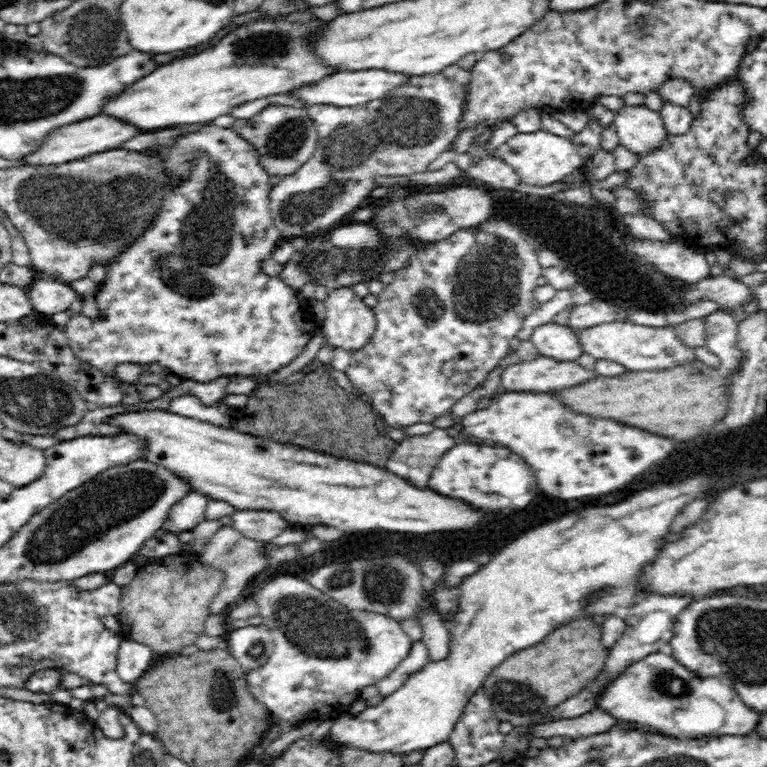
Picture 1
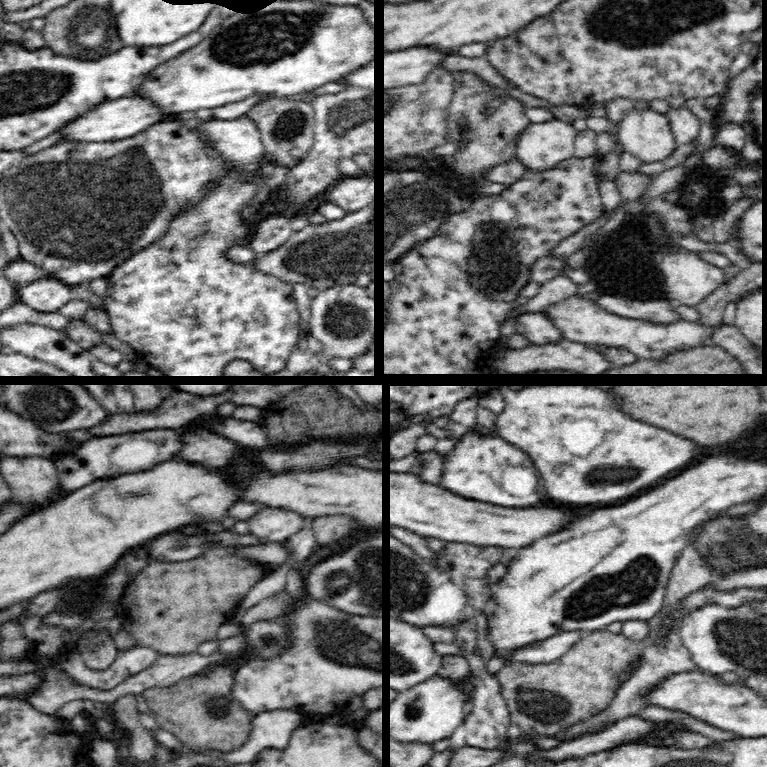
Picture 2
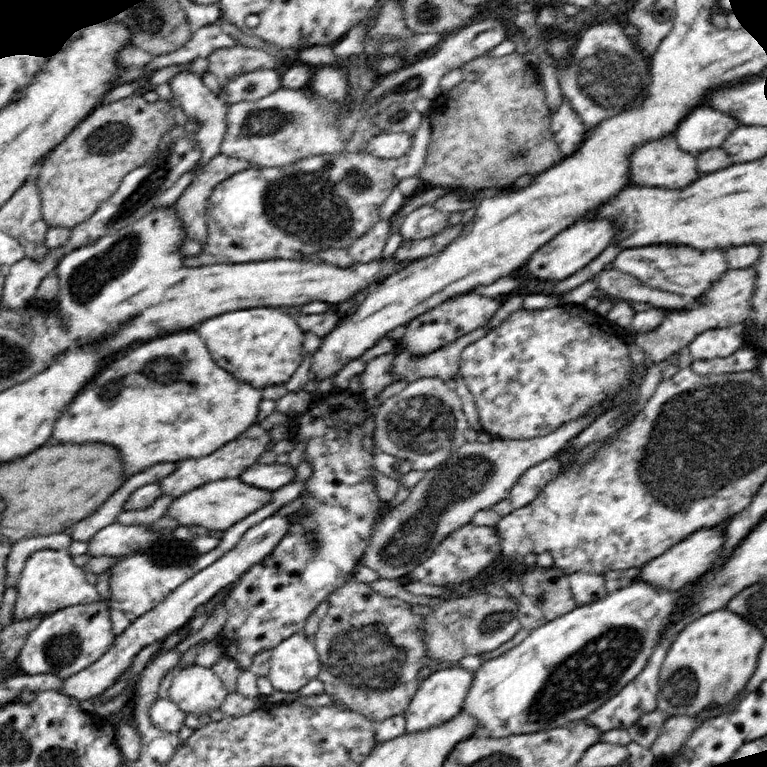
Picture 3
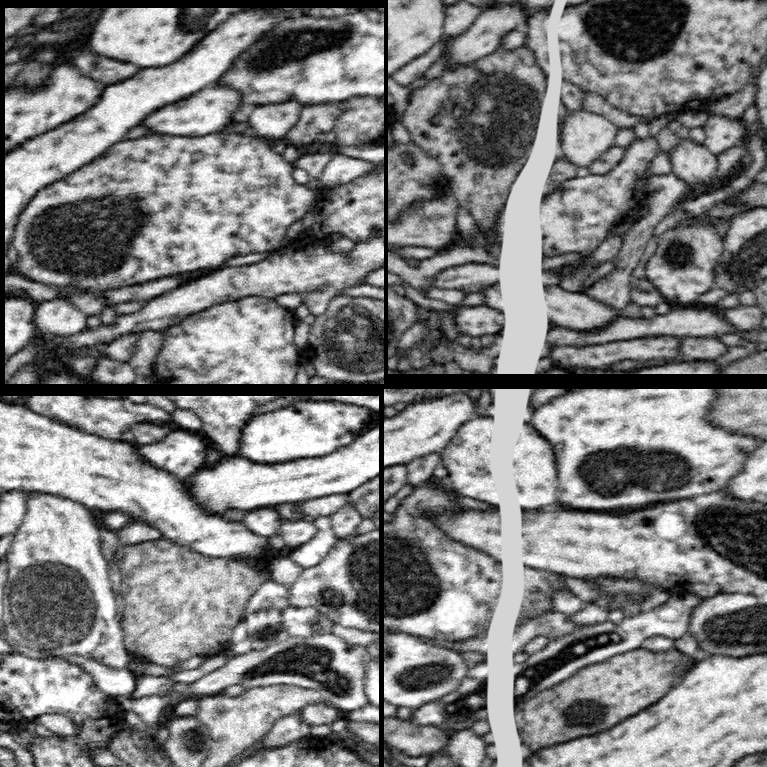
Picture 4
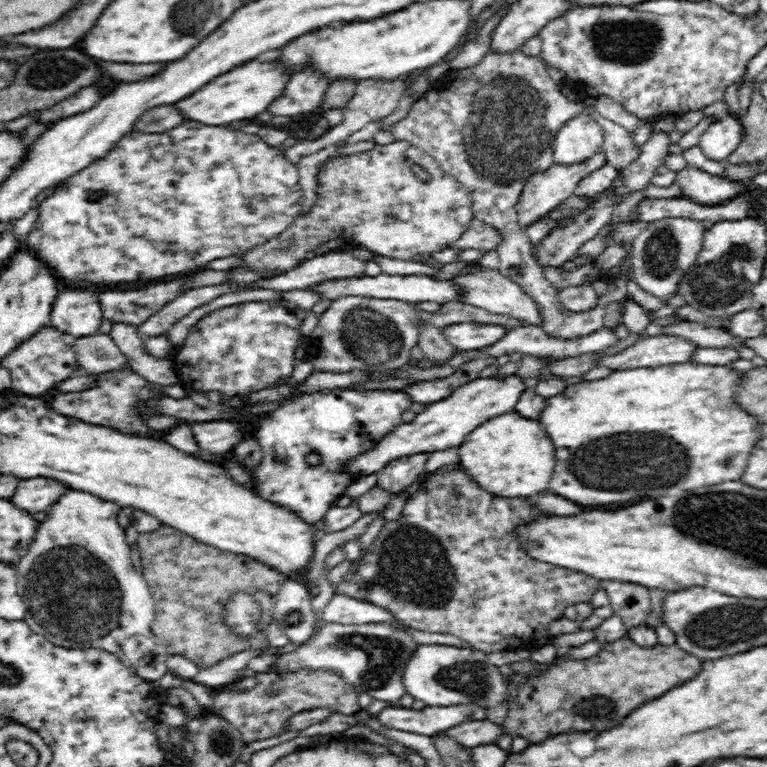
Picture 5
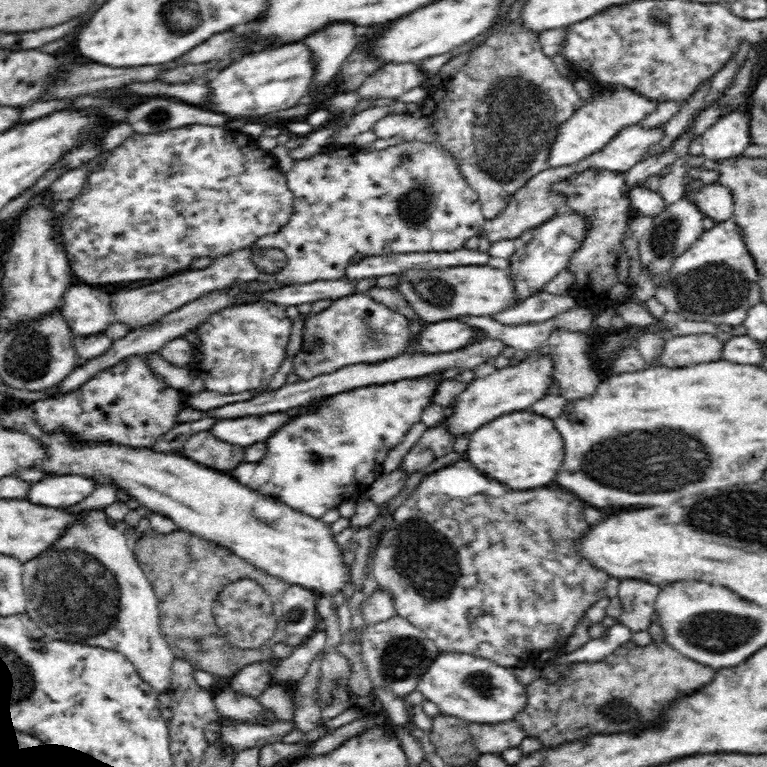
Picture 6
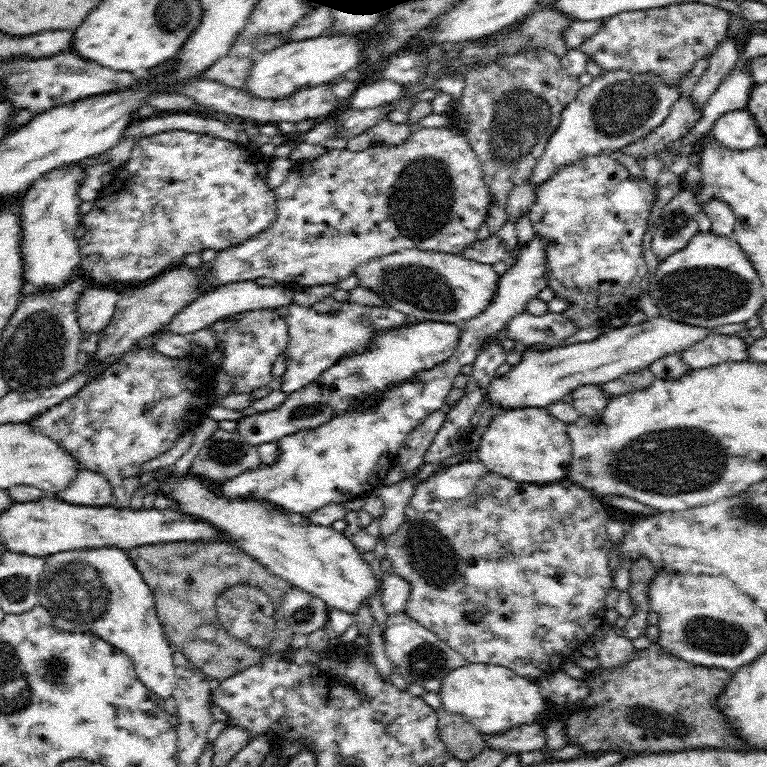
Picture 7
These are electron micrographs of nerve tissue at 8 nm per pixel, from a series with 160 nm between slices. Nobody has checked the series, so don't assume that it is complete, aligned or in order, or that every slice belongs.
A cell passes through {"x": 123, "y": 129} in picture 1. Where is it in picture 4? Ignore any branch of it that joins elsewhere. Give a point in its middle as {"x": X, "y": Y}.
{"x": 208, "y": 111}

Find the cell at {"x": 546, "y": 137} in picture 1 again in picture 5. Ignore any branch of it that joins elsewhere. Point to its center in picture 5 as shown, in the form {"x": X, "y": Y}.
{"x": 580, "y": 139}

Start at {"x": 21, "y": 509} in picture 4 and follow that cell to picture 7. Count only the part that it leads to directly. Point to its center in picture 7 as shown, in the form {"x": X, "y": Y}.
{"x": 91, "y": 489}

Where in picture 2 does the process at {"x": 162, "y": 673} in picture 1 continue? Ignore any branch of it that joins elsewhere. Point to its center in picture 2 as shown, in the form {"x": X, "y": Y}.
{"x": 201, "y": 712}

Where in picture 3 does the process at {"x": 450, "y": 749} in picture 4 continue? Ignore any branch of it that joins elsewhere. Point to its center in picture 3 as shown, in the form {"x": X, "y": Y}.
{"x": 189, "y": 91}

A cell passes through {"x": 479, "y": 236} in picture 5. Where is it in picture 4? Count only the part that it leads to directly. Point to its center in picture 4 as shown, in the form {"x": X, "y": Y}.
{"x": 316, "y": 272}

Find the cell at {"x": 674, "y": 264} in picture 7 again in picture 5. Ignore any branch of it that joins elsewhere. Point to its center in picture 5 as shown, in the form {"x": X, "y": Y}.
{"x": 720, "y": 283}

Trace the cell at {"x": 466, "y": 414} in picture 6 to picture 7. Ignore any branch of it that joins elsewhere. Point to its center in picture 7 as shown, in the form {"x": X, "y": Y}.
{"x": 543, "y": 378}

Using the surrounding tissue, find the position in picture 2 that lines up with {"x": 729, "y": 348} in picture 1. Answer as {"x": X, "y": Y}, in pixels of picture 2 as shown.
{"x": 724, "y": 338}

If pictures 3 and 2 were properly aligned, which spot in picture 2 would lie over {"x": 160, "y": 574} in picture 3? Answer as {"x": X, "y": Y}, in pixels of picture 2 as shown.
{"x": 653, "y": 269}

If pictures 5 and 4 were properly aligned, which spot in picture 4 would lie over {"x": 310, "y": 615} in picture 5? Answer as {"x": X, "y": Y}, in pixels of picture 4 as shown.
{"x": 289, "y": 625}

